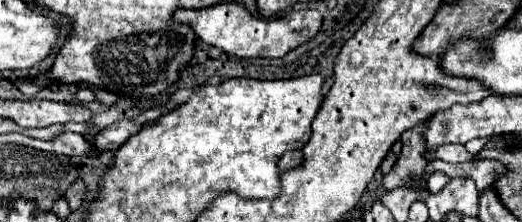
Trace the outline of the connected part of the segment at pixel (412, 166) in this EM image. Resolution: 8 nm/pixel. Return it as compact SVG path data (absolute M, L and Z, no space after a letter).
M427 122L407 130L401 136L403 150L401 150L397 162L393 164L391 172L383 176L385 190L397 188L397 186L411 186L415 190L427 190L427 176L425 176L427 160L423 160L423 152L427 150L425 142L423 142L425 124Z

